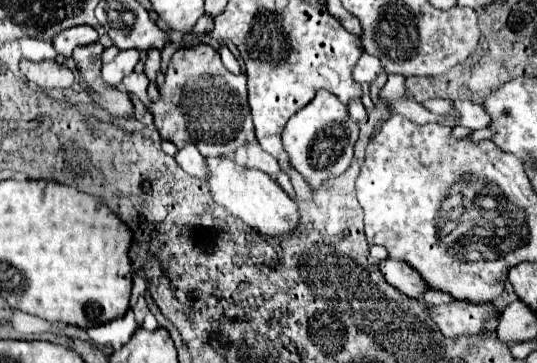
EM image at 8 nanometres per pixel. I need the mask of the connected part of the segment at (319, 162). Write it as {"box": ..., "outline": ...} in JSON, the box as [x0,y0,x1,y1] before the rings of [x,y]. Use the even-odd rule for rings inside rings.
{"box":[282,90,358,186],"outline":[[[318,90],[314,100],[292,116],[282,134],[282,144],[292,168],[296,168],[310,186],[320,186],[324,180],[344,174],[352,162],[356,140],[358,124],[350,120],[348,106],[326,90]]]}

